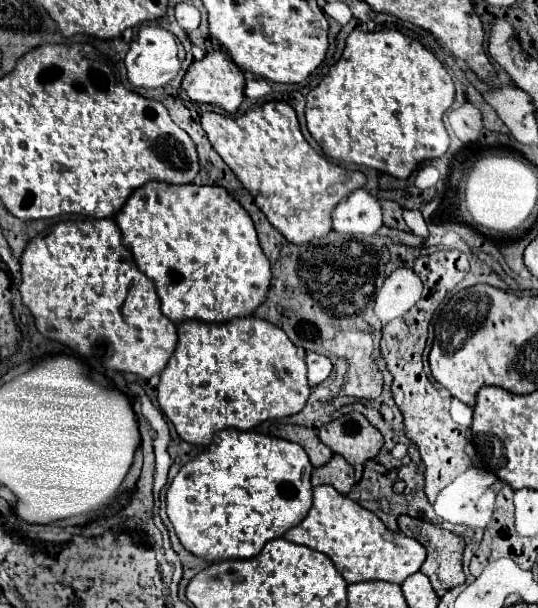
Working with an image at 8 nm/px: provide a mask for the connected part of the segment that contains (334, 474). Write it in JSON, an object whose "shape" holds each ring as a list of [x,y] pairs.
{"shape":[[[338,454],[332,456],[332,460],[320,468],[314,468],[312,472],[312,484],[322,486],[330,484],[334,486],[340,494],[348,494],[350,488],[354,486],[354,468]]]}

